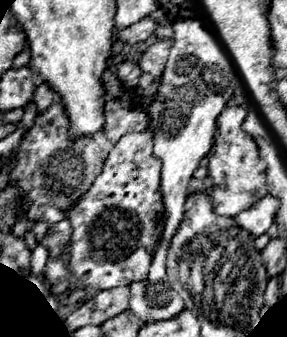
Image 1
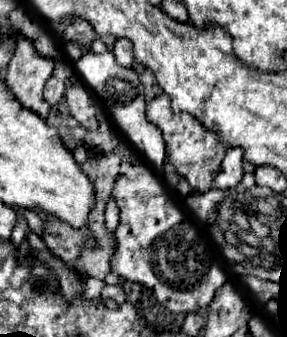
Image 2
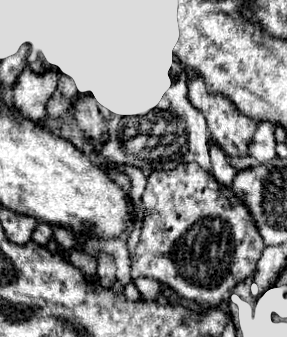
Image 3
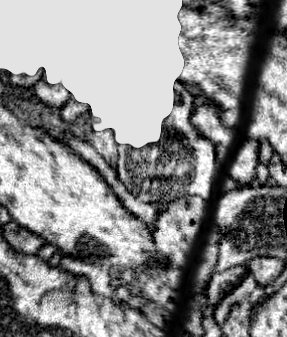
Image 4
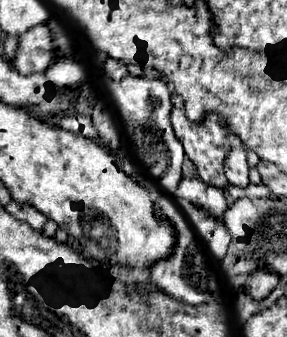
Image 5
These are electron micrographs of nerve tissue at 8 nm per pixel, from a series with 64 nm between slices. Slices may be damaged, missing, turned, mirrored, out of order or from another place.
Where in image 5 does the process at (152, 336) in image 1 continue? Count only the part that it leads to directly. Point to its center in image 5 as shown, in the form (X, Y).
(261, 285)

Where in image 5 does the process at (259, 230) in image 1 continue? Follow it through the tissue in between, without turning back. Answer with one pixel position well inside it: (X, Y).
(236, 171)

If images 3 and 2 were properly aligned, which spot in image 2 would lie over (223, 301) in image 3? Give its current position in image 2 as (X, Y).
(199, 303)

